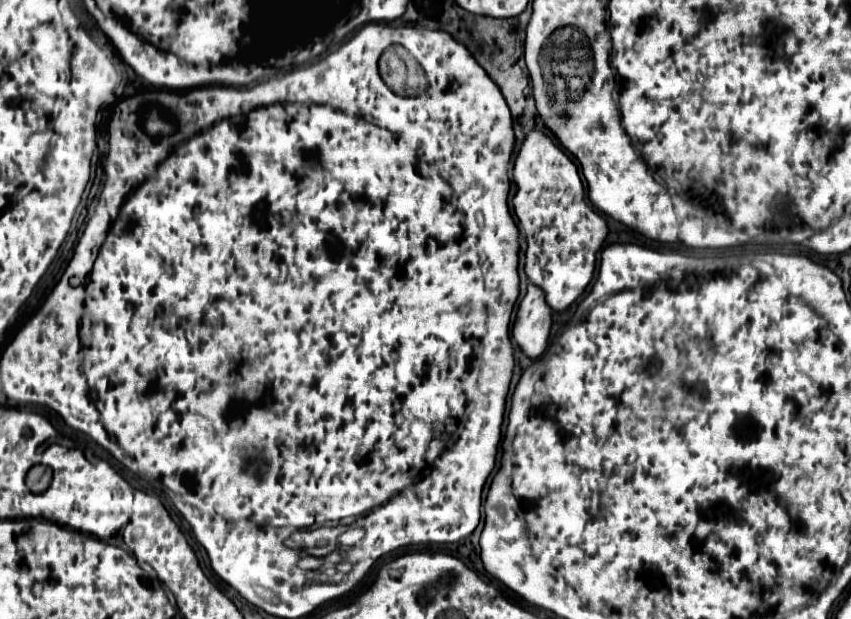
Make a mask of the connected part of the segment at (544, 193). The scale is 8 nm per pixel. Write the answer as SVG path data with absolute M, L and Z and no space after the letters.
M529 130L513 166L513 182L517 192L513 196L515 216L519 220L519 228L527 240L525 250L525 274L529 284L535 284L545 292L545 302L553 312L567 310L587 288L595 270L595 254L603 246L609 224L585 202L583 184L577 172L577 166L569 160L569 156L541 130Z

